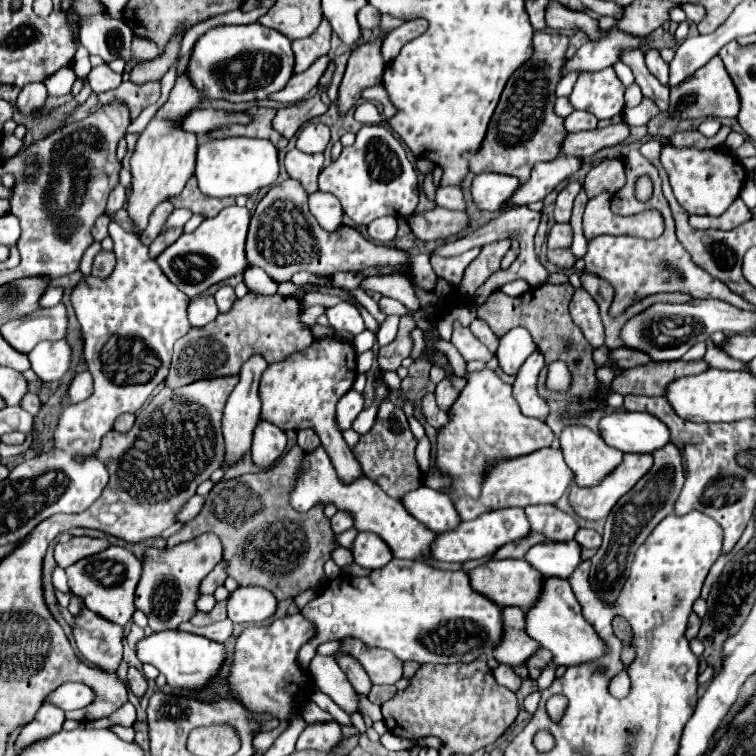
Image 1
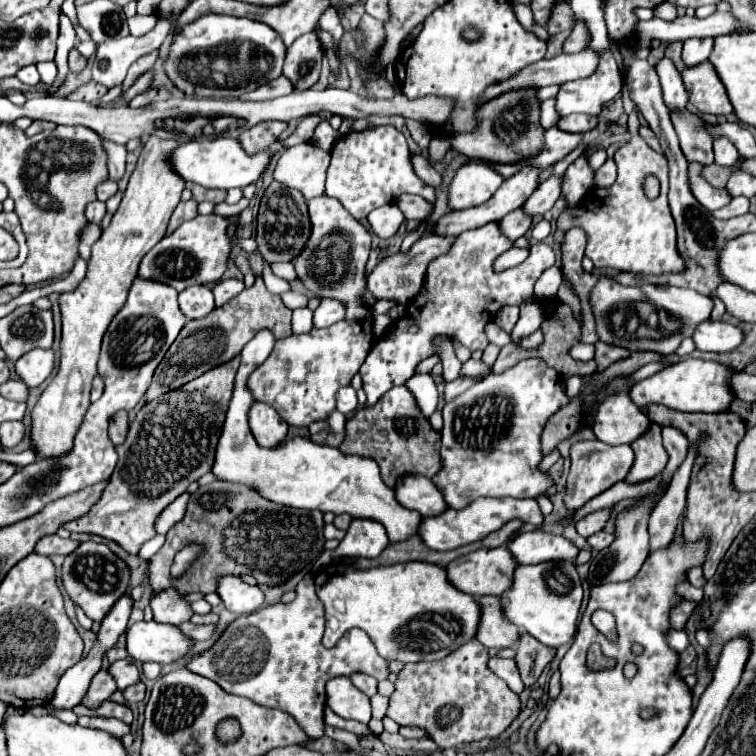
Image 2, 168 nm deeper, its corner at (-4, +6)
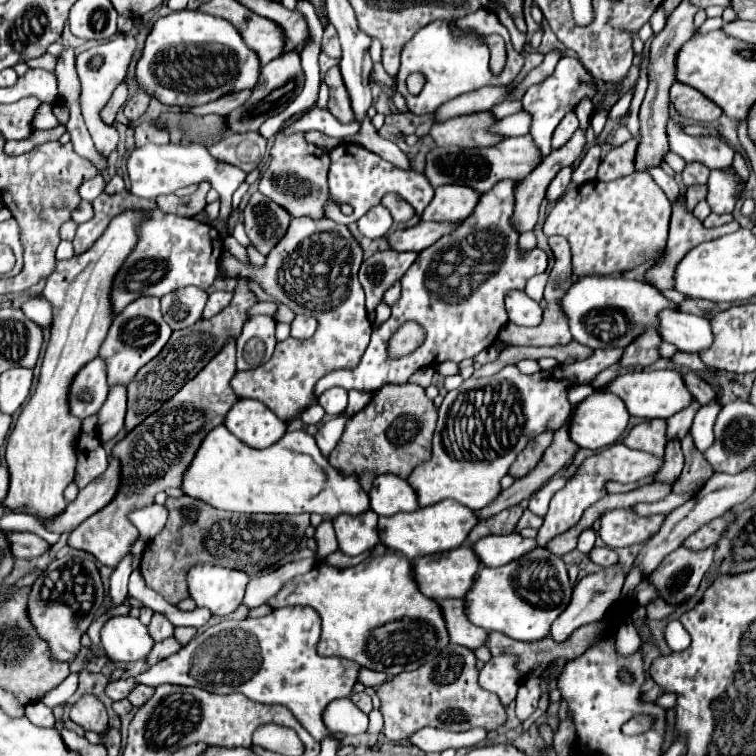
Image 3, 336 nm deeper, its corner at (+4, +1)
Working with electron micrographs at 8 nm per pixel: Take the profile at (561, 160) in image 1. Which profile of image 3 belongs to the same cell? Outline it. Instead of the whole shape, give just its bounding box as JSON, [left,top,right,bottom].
[388,221,458,253]

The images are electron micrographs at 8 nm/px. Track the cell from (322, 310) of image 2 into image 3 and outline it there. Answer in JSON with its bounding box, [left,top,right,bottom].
[292,315,318,339]

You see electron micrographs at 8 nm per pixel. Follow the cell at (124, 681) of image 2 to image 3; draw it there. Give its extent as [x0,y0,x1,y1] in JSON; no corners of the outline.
[128,685,154,707]

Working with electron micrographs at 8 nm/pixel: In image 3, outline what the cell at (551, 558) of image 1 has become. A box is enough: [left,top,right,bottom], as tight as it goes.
[472,533,538,567]

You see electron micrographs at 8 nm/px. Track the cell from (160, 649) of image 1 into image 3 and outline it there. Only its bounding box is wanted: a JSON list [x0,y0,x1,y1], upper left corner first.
[102,615,154,661]

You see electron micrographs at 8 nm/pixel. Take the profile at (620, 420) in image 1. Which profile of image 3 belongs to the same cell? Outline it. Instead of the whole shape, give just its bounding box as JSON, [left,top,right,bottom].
[570,393,630,449]

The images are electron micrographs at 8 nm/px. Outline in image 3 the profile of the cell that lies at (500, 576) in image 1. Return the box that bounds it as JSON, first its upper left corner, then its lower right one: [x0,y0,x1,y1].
[414,545,482,599]

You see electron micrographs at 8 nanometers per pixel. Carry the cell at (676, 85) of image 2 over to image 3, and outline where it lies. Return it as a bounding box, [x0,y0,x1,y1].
[668,119,736,169]

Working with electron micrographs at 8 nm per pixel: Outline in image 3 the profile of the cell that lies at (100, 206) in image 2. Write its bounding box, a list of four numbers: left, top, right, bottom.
[72,201,94,225]

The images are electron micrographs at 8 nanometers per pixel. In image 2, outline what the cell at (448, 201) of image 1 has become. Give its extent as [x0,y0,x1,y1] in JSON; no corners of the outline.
[410,154,442,188]

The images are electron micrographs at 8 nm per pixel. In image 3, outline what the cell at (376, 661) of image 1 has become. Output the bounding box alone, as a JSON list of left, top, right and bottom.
[104,605,362,741]

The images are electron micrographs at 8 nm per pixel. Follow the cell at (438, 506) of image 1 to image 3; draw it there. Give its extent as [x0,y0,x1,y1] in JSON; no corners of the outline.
[370,475,420,517]

